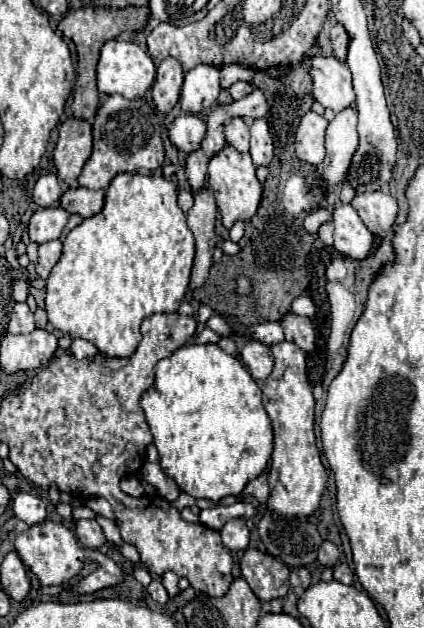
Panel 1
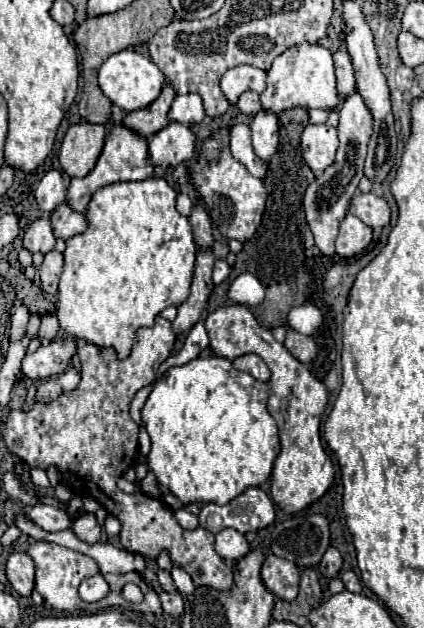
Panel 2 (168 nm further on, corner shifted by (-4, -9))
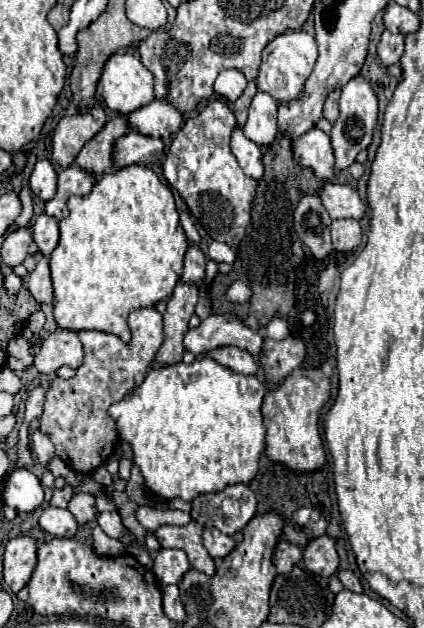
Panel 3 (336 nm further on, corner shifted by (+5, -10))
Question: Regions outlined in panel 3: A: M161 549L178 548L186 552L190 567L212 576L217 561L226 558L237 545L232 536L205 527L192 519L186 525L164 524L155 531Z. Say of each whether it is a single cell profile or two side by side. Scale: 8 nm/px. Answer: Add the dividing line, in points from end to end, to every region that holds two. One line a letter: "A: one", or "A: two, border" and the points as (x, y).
A: two, border (205, 527), (201, 533), (203, 547), (217, 560)

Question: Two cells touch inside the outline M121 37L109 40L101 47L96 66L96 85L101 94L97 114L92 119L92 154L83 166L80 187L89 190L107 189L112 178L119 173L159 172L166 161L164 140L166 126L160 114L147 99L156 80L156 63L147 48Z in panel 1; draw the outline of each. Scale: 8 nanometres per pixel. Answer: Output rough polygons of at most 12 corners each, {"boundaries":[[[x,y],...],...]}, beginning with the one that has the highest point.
{"boundaries":[[[109,40],[96,66],[101,96],[147,99],[157,65],[143,44]],[[101,96],[80,187],[167,162],[148,99]]]}

